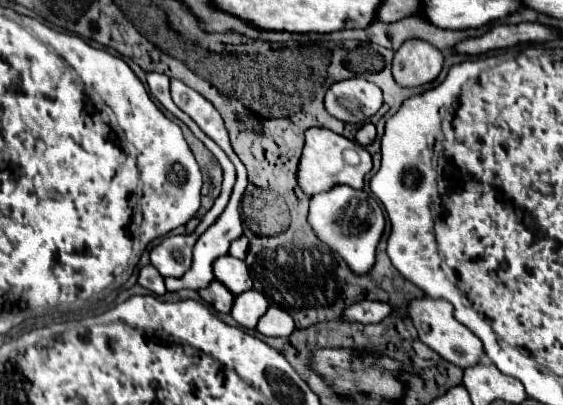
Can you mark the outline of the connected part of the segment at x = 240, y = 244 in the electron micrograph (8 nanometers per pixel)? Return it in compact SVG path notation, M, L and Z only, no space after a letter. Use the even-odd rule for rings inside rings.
M241 236L241 238L237 238L237 240L231 244L229 256L239 258L239 260L245 260L245 254L247 254L247 238Z

